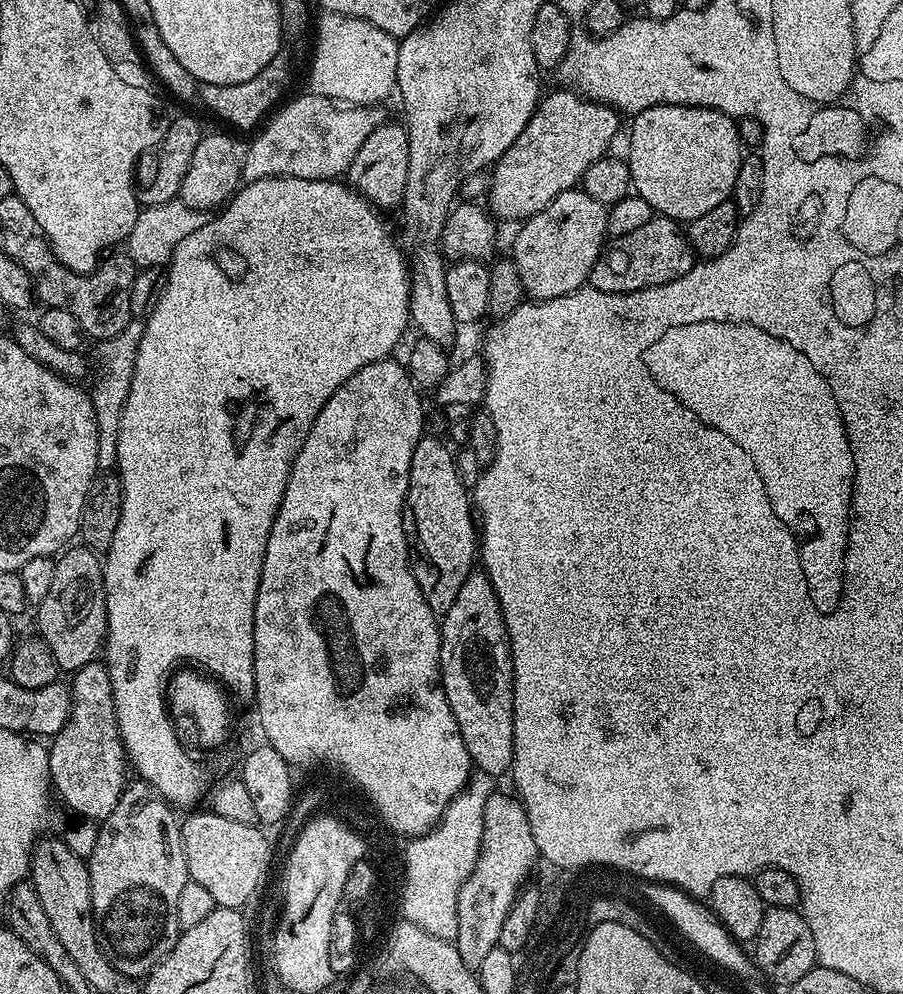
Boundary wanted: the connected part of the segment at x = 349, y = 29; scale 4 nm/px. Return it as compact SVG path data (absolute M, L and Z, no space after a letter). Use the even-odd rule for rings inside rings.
M335 14L321 15L320 25L316 28L316 53L312 56L312 88L311 91L317 96L324 96L328 100L335 100L346 104L366 104L376 106L381 103L380 96L384 96L389 88L396 83L396 71L398 70L398 40L397 37L386 34L378 26L374 26L365 20L359 20L353 16L338 16Z

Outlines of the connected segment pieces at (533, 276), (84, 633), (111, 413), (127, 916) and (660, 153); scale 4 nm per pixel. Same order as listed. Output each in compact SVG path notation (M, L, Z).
M575 187L558 194L558 198L538 210L538 214L529 216L519 228L510 259L518 266L518 278L522 278L525 293L536 302L562 298L588 284L590 270L609 239L608 208Z
M71 548L56 560L54 583L50 585L46 598L42 598L35 609L36 624L40 627L38 635L46 642L46 646L50 646L50 654L54 654L54 662L58 662L64 674L74 673L97 659L108 635L104 565L101 557L90 548Z
M133 318L122 330L122 334L114 334L114 338L99 341L96 347L94 368L96 381L90 387L94 414L98 422L98 458L99 467L104 470L116 468L116 451L118 450L118 426L122 422L122 406L126 406L126 398L130 398L130 382L134 378L134 358L138 358L138 342L142 342L144 320Z
M136 778L125 787L124 792L118 798L118 806L102 821L100 828L96 832L96 841L92 844L92 853L87 853L86 863L90 874L90 894L92 895L92 917L96 923L96 935L100 938L100 948L106 954L106 958L122 974L133 978L147 977L153 968L157 968L166 958L166 954L176 945L177 938L180 937L182 925L180 922L180 911L178 910L178 894L182 894L182 886L186 886L188 881L188 867L186 866L186 854L184 853L184 843L180 837L181 821L176 820L173 805L165 800L163 796L156 793L147 782Z
M659 104L635 113L631 120L626 159L632 186L635 195L650 202L653 213L677 222L690 222L731 197L742 145L737 121L727 111Z

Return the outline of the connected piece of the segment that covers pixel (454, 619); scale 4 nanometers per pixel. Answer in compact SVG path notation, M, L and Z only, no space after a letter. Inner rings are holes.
M473 570L466 578L466 582L462 582L462 590L458 590L454 606L450 606L450 610L439 621L439 625L440 681L450 702L450 710L454 710L462 742L466 742L466 750L479 771L485 772L487 776L499 778L503 772L505 775L511 769L514 754L512 647L508 641L508 631L502 618L498 594L483 570Z

